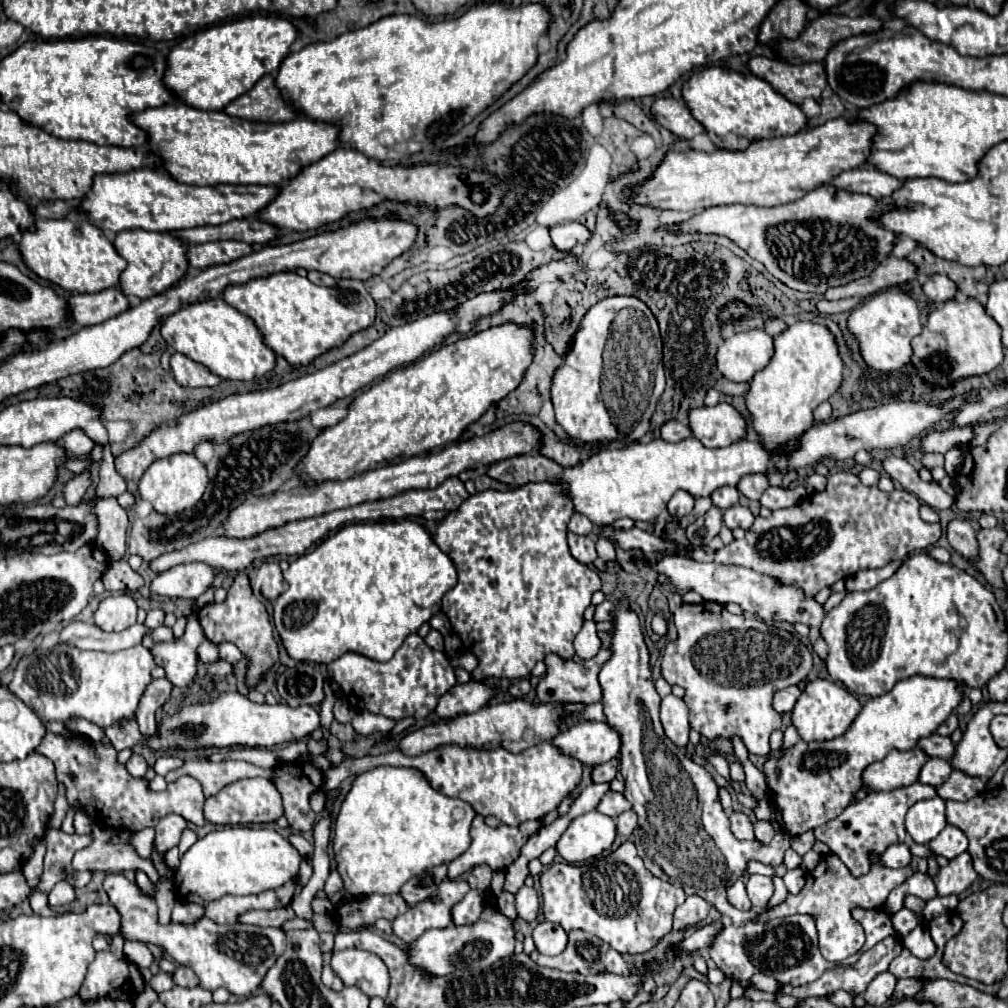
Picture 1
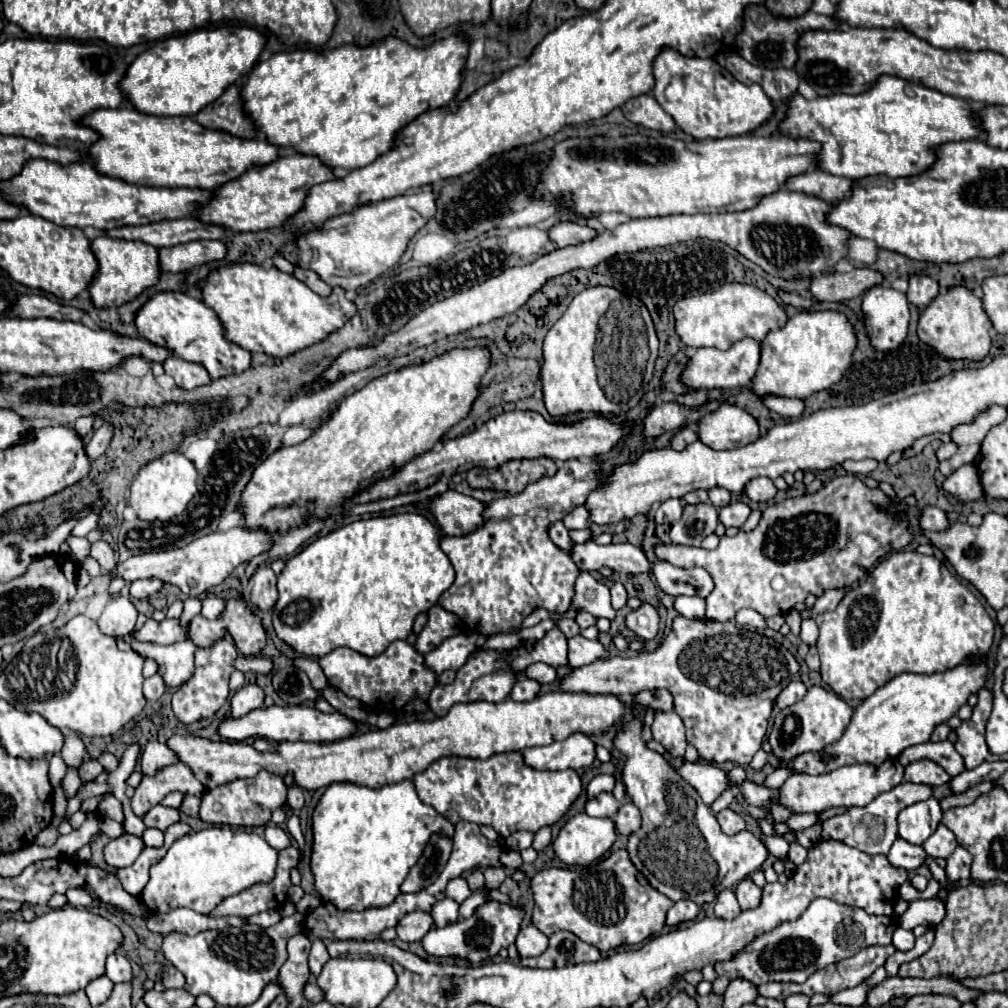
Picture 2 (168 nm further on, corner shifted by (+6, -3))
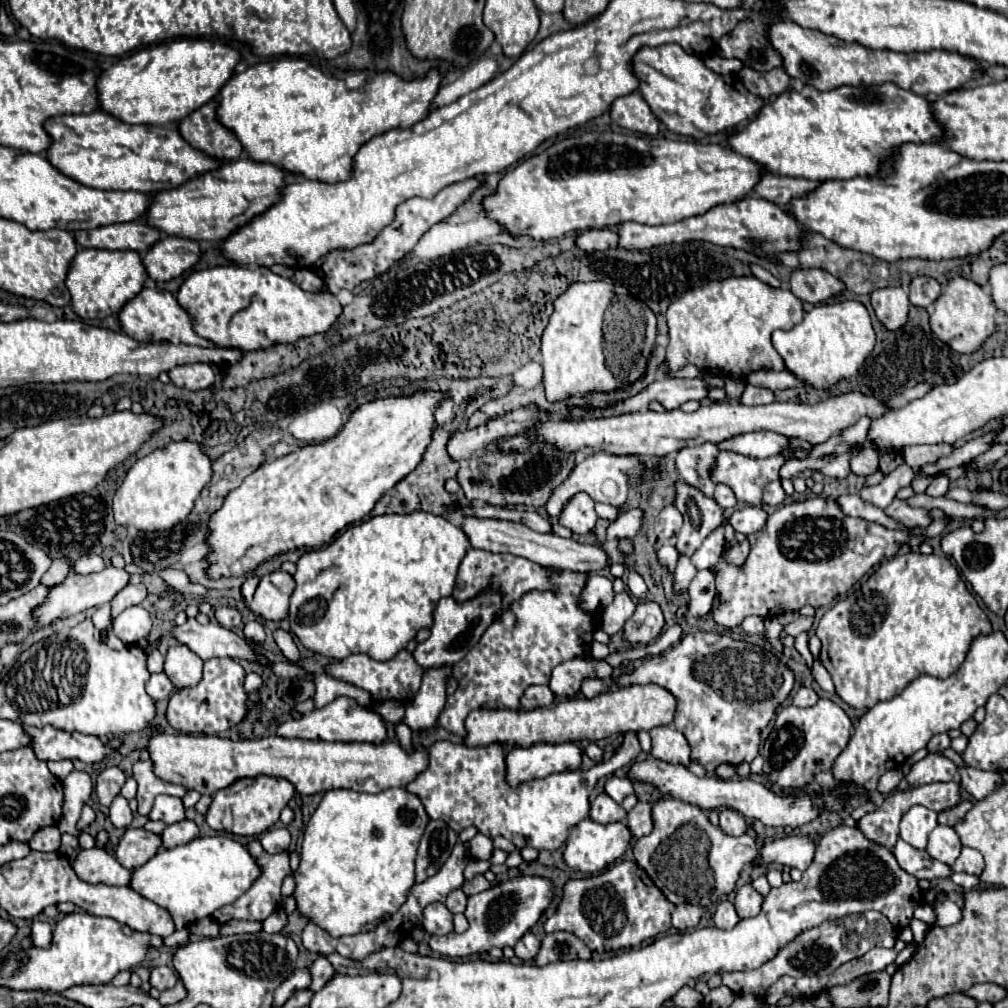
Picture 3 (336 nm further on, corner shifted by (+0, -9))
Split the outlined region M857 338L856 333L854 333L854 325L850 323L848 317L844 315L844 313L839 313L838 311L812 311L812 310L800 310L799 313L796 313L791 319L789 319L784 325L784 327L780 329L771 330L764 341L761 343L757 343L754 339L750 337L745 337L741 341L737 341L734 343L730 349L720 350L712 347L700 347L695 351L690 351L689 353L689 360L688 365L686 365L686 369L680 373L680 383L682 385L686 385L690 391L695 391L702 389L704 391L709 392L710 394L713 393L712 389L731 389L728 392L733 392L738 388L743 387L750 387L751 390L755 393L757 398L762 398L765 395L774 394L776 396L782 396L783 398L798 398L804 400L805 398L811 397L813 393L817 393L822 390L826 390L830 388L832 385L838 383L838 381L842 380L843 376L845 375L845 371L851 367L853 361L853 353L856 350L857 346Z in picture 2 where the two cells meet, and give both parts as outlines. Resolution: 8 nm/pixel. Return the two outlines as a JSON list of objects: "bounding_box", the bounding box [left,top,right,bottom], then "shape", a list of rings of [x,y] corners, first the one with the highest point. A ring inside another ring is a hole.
[{"bounding_box":[751,310,857,400],"shape":[[[800,310],[780,329],[761,341],[761,358],[751,390],[757,398],[774,394],[804,400],[842,380],[857,346],[854,325],[838,311]]]},{"bounding_box":[680,337,761,393],"shape":[[[745,337],[741,341],[734,343],[730,349],[720,350],[712,347],[700,347],[689,353],[688,365],[686,369],[680,373],[680,383],[686,385],[690,391],[702,389],[713,393],[712,389],[731,389],[728,392],[733,392],[738,388],[750,387],[752,380],[755,379],[759,368],[761,358],[761,343],[757,343],[750,337]]]}]

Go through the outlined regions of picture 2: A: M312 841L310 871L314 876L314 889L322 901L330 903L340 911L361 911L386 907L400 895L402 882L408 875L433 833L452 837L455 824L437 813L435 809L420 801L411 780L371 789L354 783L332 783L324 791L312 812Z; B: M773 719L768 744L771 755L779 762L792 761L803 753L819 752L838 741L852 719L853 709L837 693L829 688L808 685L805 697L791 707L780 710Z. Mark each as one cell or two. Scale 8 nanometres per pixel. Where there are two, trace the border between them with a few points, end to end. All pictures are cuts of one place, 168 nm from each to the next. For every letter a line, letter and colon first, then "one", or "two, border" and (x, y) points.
A: one
B: one

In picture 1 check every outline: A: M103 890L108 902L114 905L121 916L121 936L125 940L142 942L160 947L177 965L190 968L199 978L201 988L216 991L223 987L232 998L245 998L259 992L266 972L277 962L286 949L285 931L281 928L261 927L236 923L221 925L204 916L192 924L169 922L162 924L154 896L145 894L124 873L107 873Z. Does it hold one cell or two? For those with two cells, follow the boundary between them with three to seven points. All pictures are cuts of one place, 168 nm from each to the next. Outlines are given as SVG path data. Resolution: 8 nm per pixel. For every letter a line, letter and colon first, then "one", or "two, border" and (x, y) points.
A: one

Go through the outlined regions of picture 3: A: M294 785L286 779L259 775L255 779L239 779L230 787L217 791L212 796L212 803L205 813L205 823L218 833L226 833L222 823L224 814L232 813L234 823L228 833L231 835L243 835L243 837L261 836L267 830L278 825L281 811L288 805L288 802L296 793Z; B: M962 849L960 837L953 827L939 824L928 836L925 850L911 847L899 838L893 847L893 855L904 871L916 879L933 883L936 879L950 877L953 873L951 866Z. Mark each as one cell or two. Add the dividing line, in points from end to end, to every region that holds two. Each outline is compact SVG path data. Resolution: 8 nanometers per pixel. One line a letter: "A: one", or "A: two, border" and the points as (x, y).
A: one
B: two, border (924, 850), (933, 858), (950, 866)

